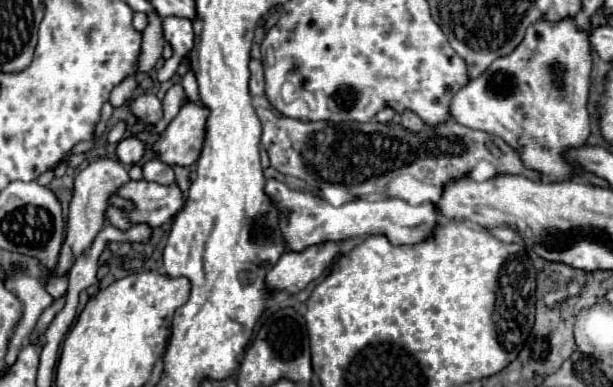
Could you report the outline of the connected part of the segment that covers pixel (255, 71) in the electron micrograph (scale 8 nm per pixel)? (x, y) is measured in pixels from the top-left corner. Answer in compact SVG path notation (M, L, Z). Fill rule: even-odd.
M260 60L250 62L250 96L264 96L264 70Z

